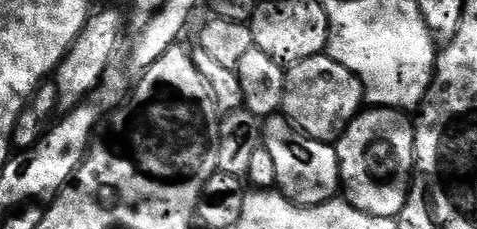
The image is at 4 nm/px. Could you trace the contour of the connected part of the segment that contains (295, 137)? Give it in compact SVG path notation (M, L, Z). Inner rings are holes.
M272 116L262 123L263 146L269 148L277 171L275 186L278 193L284 194L289 201L298 206L320 206L332 201L340 193L339 152L332 143L313 140L304 130L299 130L286 116Z

